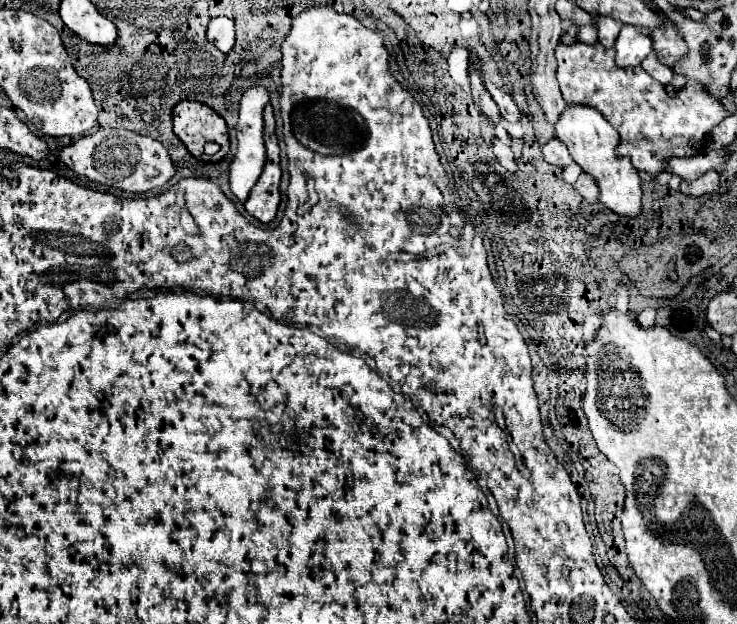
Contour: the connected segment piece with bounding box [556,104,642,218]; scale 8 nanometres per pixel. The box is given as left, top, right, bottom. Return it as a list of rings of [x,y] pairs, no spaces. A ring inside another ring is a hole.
[[[568,106],[562,114],[560,122],[556,124],[556,136],[562,140],[574,162],[582,168],[582,172],[590,174],[598,188],[600,188],[600,204],[604,204],[608,210],[612,210],[618,216],[624,218],[636,218],[642,212],[642,180],[638,176],[638,170],[632,166],[628,156],[618,156],[618,132],[606,122],[606,118],[588,106]]]

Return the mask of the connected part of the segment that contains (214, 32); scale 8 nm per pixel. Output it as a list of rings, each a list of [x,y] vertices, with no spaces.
[[[226,16],[212,18],[206,28],[206,38],[212,42],[220,52],[228,54],[234,46],[234,22]]]

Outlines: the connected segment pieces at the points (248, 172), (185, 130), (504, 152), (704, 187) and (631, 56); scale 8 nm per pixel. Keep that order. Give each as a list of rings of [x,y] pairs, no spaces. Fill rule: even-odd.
[[[252,86],[252,88],[244,90],[242,100],[240,100],[240,120],[238,120],[238,126],[236,126],[236,132],[238,132],[238,150],[234,154],[234,160],[230,162],[230,174],[228,174],[230,190],[232,190],[232,194],[240,202],[246,202],[246,198],[248,198],[252,186],[256,184],[256,180],[260,178],[264,162],[266,162],[264,118],[262,118],[262,112],[264,112],[264,106],[268,102],[270,102],[270,94],[268,94],[268,90],[264,86]]]
[[[184,100],[172,110],[174,134],[184,142],[190,154],[202,162],[220,162],[228,152],[226,122],[206,104]],[[216,142],[220,150],[214,156],[204,154],[204,144]]]
[[[493,138],[493,146],[498,162],[500,162],[504,168],[508,168],[508,170],[514,172],[514,170],[516,170],[516,160],[514,160],[514,154],[512,154],[510,146],[502,143],[498,138]]]
[[[710,170],[710,172],[706,172],[704,176],[700,176],[700,178],[694,180],[694,182],[682,180],[680,192],[682,192],[682,194],[688,194],[688,196],[704,196],[704,194],[712,194],[712,192],[718,190],[718,178],[720,178],[718,172]]]
[[[624,26],[616,38],[614,50],[616,50],[614,60],[620,68],[640,66],[642,60],[652,52],[650,36],[636,26]]]

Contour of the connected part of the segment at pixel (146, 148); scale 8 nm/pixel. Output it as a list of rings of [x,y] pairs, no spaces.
[[[100,128],[94,134],[82,136],[76,144],[62,148],[62,162],[96,184],[116,184],[116,188],[134,194],[144,194],[152,188],[164,186],[176,172],[168,150],[158,140],[116,128]]]

